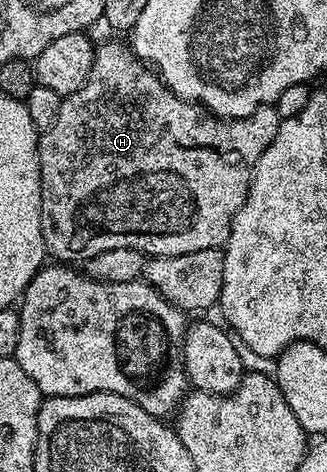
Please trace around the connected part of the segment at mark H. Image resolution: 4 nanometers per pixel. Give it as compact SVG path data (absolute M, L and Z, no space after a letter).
M105 42L93 51L91 72L79 88L79 92L68 94L61 99L59 116L51 128L40 131L37 139L39 172L41 173L41 227L45 249L54 259L65 264L81 264L86 258L99 256L107 248L135 248L141 254L159 256L183 256L187 252L203 252L224 247L229 240L231 224L247 200L249 185L253 182L253 169L263 152L275 140L275 132L281 127L281 117L276 105L260 106L251 116L242 118L219 118L198 106L196 102L184 102L175 92L165 87L164 82L150 67L146 66L128 45L121 42Z

